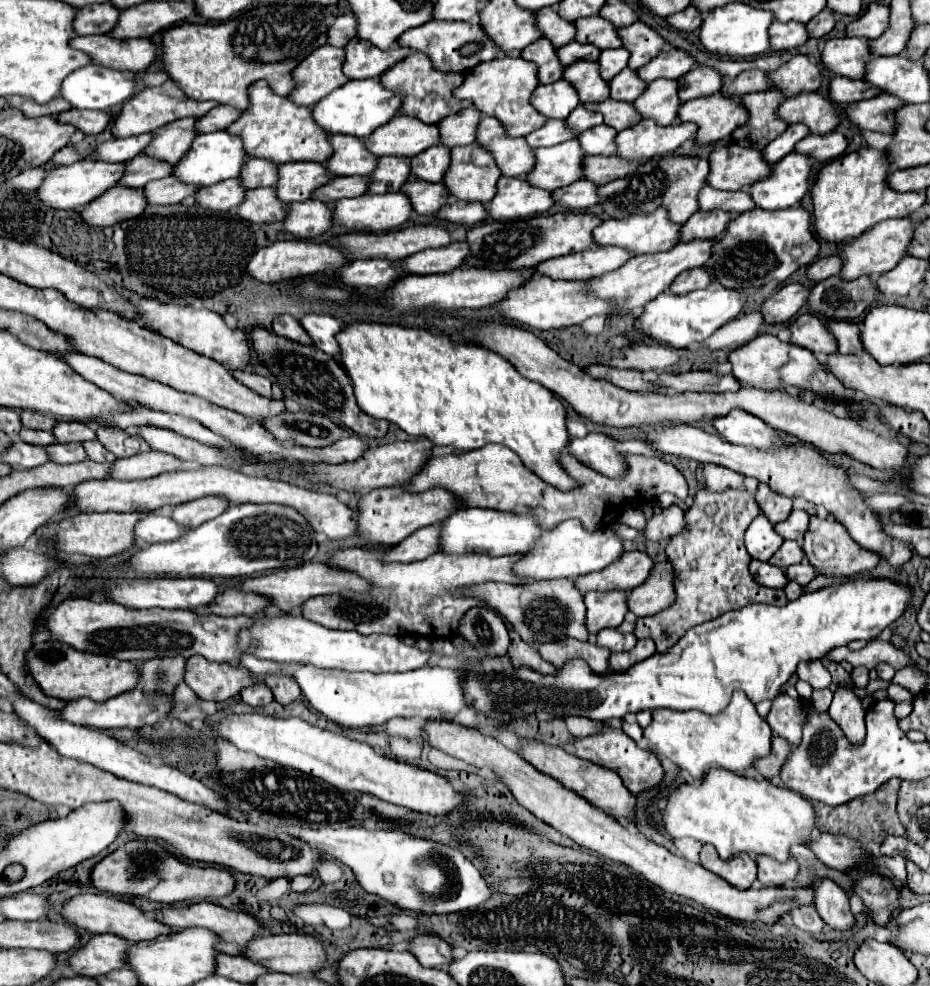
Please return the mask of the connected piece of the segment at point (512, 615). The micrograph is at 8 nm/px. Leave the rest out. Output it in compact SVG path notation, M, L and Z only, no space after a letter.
M568 578L532 582L522 586L512 586L504 582L476 584L476 588L472 588L472 596L480 596L480 600L484 600L486 606L496 610L502 618L506 618L524 642L536 644L562 638L576 638L576 640L590 638L586 630L586 606L582 594L576 592L574 582Z

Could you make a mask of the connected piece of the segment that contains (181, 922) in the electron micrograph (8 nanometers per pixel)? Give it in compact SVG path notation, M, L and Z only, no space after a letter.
M200 902L184 908L166 908L166 910L160 910L160 914L156 914L156 920L160 920L162 924L168 924L170 928L190 928L190 926L208 928L210 932L216 932L216 936L220 936L220 952L228 952L228 954L240 954L246 942L250 942L262 930L258 920L254 920L250 914L226 910L212 902Z

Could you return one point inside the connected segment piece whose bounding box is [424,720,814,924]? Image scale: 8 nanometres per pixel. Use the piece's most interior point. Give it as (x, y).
(545, 797)

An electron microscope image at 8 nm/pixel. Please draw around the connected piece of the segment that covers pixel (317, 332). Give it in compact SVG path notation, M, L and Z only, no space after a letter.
M314 314L314 316L304 316L300 320L300 324L312 336L316 348L324 350L326 354L332 354L332 358L336 358L336 360L340 358L340 346L336 342L336 334L342 332L342 328L344 328L342 322L338 322L332 316Z

